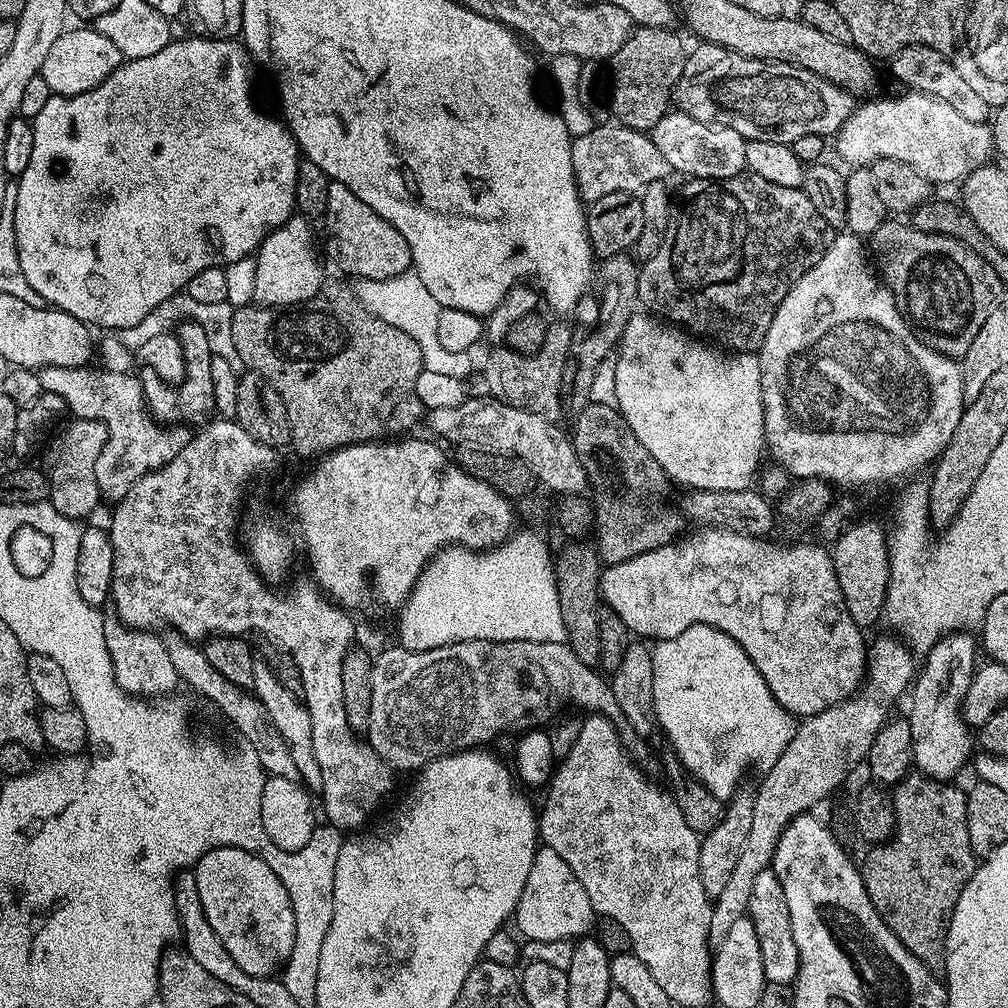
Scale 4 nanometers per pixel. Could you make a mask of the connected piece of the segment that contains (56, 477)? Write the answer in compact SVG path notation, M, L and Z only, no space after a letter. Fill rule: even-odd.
M76 418L70 421L51 442L46 452L44 473L48 478L49 500L56 510L77 522L91 514L102 495L96 482L96 461L107 438L102 422Z

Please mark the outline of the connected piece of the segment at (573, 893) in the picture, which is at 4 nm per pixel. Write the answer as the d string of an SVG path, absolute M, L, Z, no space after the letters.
M537 847L534 866L530 866L526 886L522 886L522 894L518 898L514 913L515 924L515 931L521 937L524 935L525 941L572 940L587 937L593 931L594 913L590 894L586 894L586 886L574 878L574 870L570 870L570 866L566 866L566 861L559 854L554 854L554 850Z

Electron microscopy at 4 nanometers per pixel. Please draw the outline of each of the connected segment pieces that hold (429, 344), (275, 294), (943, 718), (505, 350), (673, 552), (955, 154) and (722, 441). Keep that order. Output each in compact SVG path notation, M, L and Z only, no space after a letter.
M414 270L385 280L356 280L354 291L367 312L382 318L382 322L396 324L398 330L410 334L410 338L414 338L414 342L418 342L418 350L422 350L426 368L441 374L450 374L450 378L459 380L464 380L467 377L467 372L472 368L471 359L473 357L466 352L445 350L442 347L442 341L438 339L438 334L434 330L436 315L441 310L440 303L436 301L434 294L430 294L430 290L426 290L422 278L418 278L418 274Z
M294 214L281 228L274 228L261 242L254 256L256 273L252 298L257 305L288 310L293 306L307 304L320 291L320 285L325 283L326 276L320 269L320 256L316 253L316 244L312 241L308 224L305 217Z
M967 631L953 632L943 636L923 657L924 664L922 660L922 667L915 673L914 683L910 688L912 709L906 712L906 719L909 722L910 734L912 735L912 764L931 780L951 781L956 778L952 776L958 775L960 767L967 762L968 755L970 755L969 760L973 755L974 736L973 733L972 736L968 733L970 728L962 715L962 705L978 667L978 659L976 660L978 644L977 641L975 644L968 636L971 635Z
M548 328L546 338L530 356L523 356L507 346L496 346L491 350L488 361L484 364L484 384L488 387L487 395L494 400L501 400L510 406L542 414L542 418L559 421L562 412L562 389L564 386L564 367L572 350L573 333L564 328Z
M700 526L692 531L696 532L690 533L688 537L685 535L683 539L677 538L661 548L638 554L626 562L609 564L601 571L599 595L602 597L603 603L612 608L614 614L618 614L618 618L622 618L622 622L626 622L629 633L636 635L637 632L640 635L637 637L643 638L645 641L659 642L678 638L678 634L682 634L682 630L686 630L692 624L705 624L711 628L722 630L727 636L734 638L734 642L738 642L738 646L742 646L742 650L746 650L750 662L754 662L754 666L758 666L758 674L762 674L762 678L766 678L766 686L770 686L770 694L774 694L774 698L779 704L796 718L807 718L824 712L827 708L832 708L835 704L840 704L854 695L856 689L864 683L870 648L866 640L864 644L864 636L860 633L863 632L861 625L856 624L844 608L842 590L838 586L838 574L834 570L831 551L827 547L819 548L816 544L806 544L808 542L775 544L774 541L768 540L769 538L750 536L747 532L737 532L735 528Z
M911 90L903 94L905 96L900 96L897 100L868 98L861 103L865 103L861 108L860 105L853 107L850 118L846 118L844 125L834 133L836 152L848 166L871 166L875 160L890 158L906 162L910 170L922 174L922 178L926 178L929 184L939 186L939 184L959 185L973 170L989 163L994 149L992 130L987 123L969 122L967 118L962 118L962 114L958 114L958 110L954 110L954 106L946 106L946 102L933 96Z
M633 314L630 322L626 322L626 330L622 330L618 351L614 359L617 370L615 371L615 389L617 390L617 404L624 416L624 421L630 430L650 450L654 462L662 466L662 470L671 481L685 484L688 490L742 490L752 488L754 477L761 467L760 455L765 455L766 441L764 438L764 395L762 394L762 370L760 369L759 355L750 352L731 352L721 350L703 339L689 334L685 329L652 314Z

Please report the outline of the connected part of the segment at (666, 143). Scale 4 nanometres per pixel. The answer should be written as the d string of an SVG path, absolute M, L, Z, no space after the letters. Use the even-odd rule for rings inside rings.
M669 110L658 123L651 128L650 135L654 146L666 158L673 173L681 172L684 176L697 176L703 182L729 180L745 171L746 146L743 131L728 124L707 124L690 118L690 114L679 110Z

